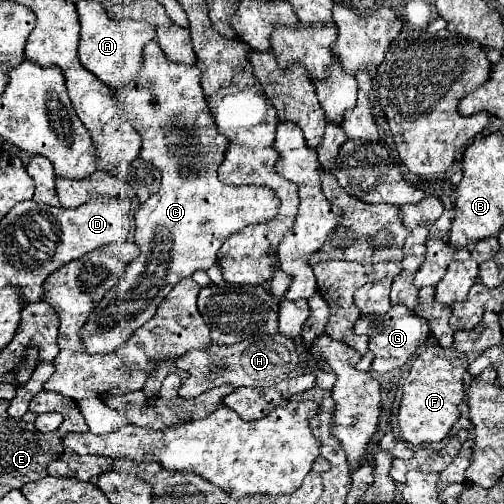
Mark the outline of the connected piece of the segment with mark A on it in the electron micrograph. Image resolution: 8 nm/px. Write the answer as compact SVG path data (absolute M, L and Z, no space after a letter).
M77 1L79 13L79 59L85 69L89 69L99 81L109 87L119 87L129 83L141 69L141 49L155 37L155 27L137 21L117 21L111 19L105 7L97 1Z

